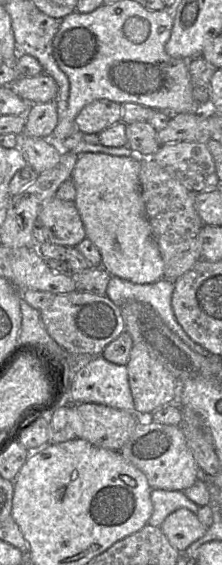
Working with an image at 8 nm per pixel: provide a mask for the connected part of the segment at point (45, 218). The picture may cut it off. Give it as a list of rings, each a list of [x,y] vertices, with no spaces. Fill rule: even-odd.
[[[55,196],[41,208],[37,220],[44,227],[46,241],[64,247],[76,247],[86,238],[85,229],[73,201]]]

